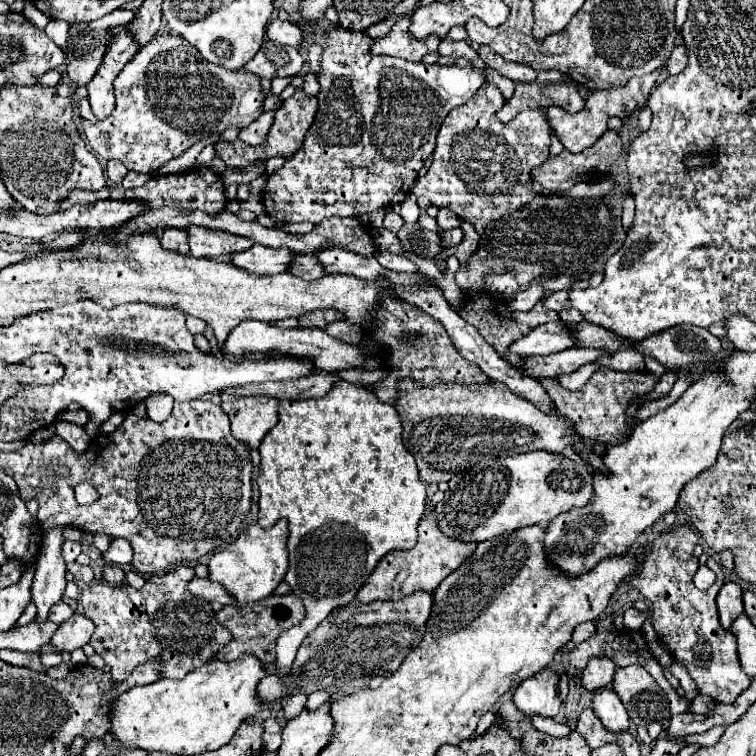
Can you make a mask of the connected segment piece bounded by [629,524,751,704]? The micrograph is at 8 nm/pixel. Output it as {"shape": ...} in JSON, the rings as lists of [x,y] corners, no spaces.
{"shape":[[[687,524],[665,532],[653,544],[645,546],[641,566],[631,576],[629,584],[637,588],[647,602],[651,602],[651,620],[659,640],[687,666],[699,692],[709,694],[719,704],[731,704],[751,684],[751,678],[747,678],[747,674],[739,668],[739,658],[735,656],[735,636],[721,626],[717,616],[715,596],[725,582],[721,564],[713,558],[706,562],[717,574],[717,580],[709,590],[697,590],[691,582],[699,568],[699,558],[693,554],[697,542],[699,538],[695,530]]]}

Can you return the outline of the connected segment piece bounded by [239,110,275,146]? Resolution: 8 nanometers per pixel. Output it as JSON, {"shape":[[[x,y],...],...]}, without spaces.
{"shape":[[[271,110],[271,112],[263,112],[255,122],[251,122],[247,128],[243,128],[243,130],[239,132],[239,140],[247,142],[247,144],[251,144],[251,146],[263,144],[263,142],[267,140],[267,134],[269,134],[269,130],[271,130],[273,120],[275,120],[273,116],[275,116],[273,110]]]}

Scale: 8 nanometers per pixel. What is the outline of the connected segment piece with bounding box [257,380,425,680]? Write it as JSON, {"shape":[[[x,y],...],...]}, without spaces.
{"shape":[[[341,380],[339,384],[335,384],[335,388],[331,388],[331,392],[325,398],[319,400],[295,400],[295,402],[287,402],[281,400],[279,404],[279,422],[277,426],[273,426],[267,436],[261,440],[259,446],[261,452],[261,464],[259,464],[259,524],[261,526],[271,526],[275,524],[279,518],[287,518],[289,520],[289,540],[287,540],[287,550],[289,550],[289,570],[285,574],[285,582],[291,586],[291,594],[295,594],[297,598],[301,598],[303,606],[305,606],[305,618],[301,620],[301,624],[293,626],[291,630],[283,632],[283,636],[277,640],[277,666],[279,666],[279,674],[285,680],[285,670],[291,668],[293,660],[295,660],[295,652],[299,648],[299,644],[303,642],[303,638],[323,620],[331,614],[333,608],[339,606],[347,606],[359,592],[359,588],[367,582],[367,578],[371,576],[371,572],[375,570],[375,566],[379,564],[379,560],[391,552],[391,550],[411,550],[417,542],[417,524],[425,512],[425,484],[419,478],[417,466],[415,466],[415,458],[407,452],[407,448],[403,446],[401,440],[401,420],[397,416],[397,410],[391,404],[379,402],[377,396],[367,390],[365,386],[357,386],[357,384],[349,384],[345,380]]]}

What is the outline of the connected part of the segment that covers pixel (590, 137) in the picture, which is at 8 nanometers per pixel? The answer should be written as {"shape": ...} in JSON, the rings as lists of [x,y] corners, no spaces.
{"shape":[[[663,68],[647,74],[647,76],[639,76],[639,78],[631,78],[625,86],[621,88],[607,88],[607,90],[591,90],[587,100],[585,100],[585,108],[577,114],[571,114],[559,106],[549,106],[547,108],[547,114],[549,114],[549,122],[553,126],[553,130],[557,132],[559,140],[563,142],[563,146],[569,150],[569,152],[581,152],[585,150],[587,146],[595,144],[595,140],[607,130],[607,118],[609,116],[629,116],[633,114],[639,106],[645,106],[647,102],[647,96],[651,94],[651,88],[655,86],[659,74],[663,72]]]}

